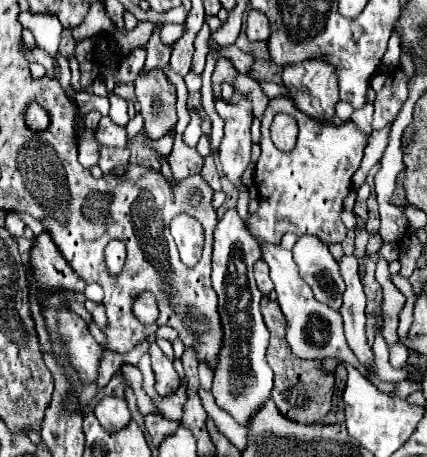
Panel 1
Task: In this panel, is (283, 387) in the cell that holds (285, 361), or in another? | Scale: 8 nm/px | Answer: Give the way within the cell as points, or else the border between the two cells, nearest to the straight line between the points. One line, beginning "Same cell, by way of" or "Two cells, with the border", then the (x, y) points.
Same cell, by way of (292, 376)

